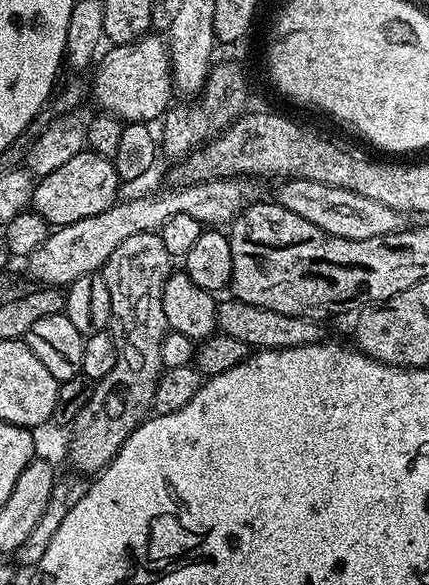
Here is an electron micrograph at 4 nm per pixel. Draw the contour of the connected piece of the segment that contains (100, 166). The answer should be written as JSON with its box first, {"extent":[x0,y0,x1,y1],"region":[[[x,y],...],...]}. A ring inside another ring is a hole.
{"extent":[29,151,121,227],"region":[[[84,151],[73,155],[67,163],[61,163],[57,171],[42,174],[35,182],[29,205],[33,212],[47,220],[48,226],[58,227],[77,223],[77,219],[89,219],[89,215],[101,215],[101,211],[116,204],[119,187],[121,180],[114,160],[102,157],[100,153]]]}

